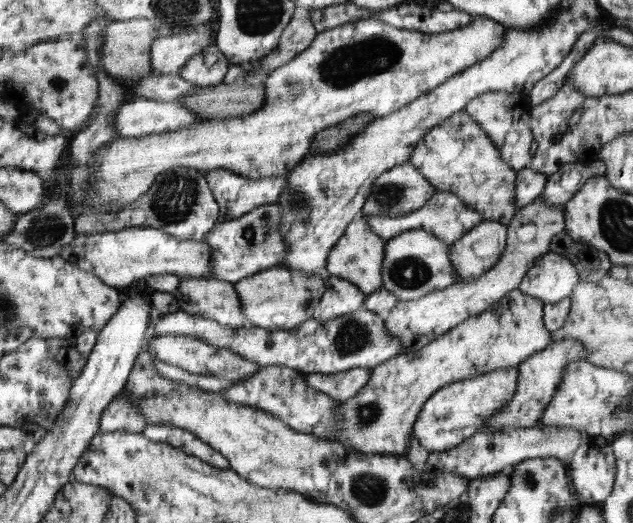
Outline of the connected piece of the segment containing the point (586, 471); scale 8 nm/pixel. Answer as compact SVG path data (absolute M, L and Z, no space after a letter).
M582 436L568 465L573 488L588 504L603 502L611 495L616 479L616 461L611 441Z

